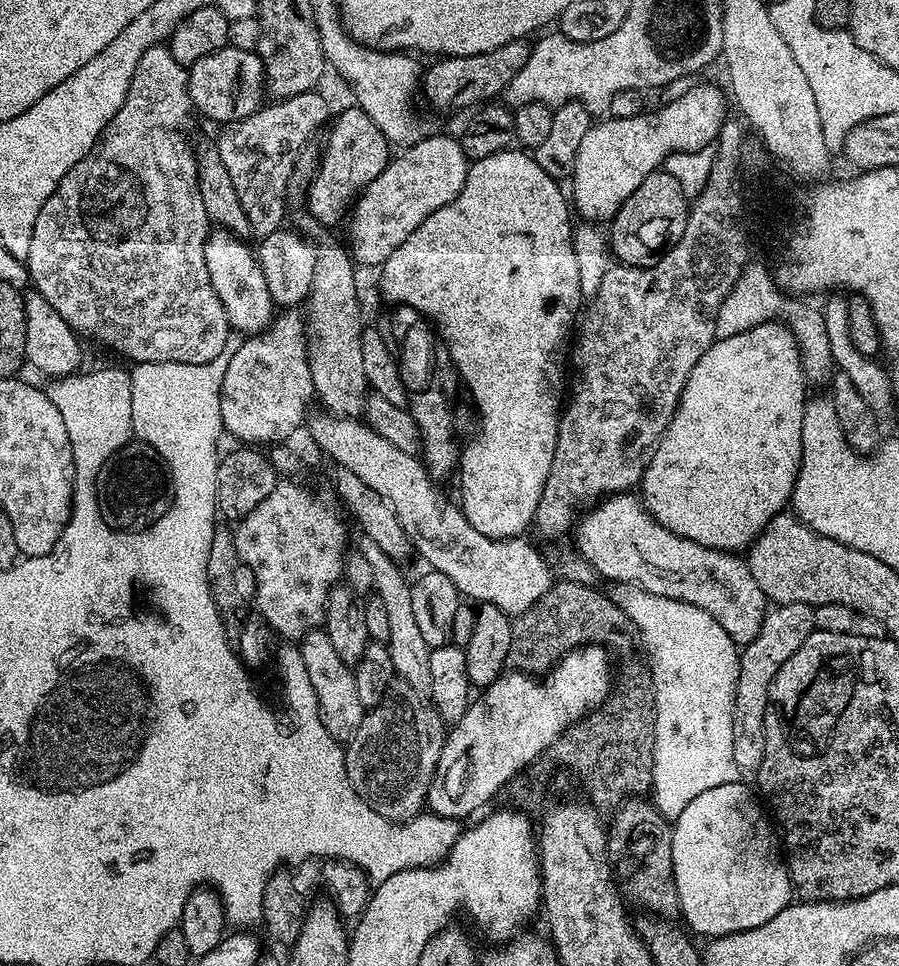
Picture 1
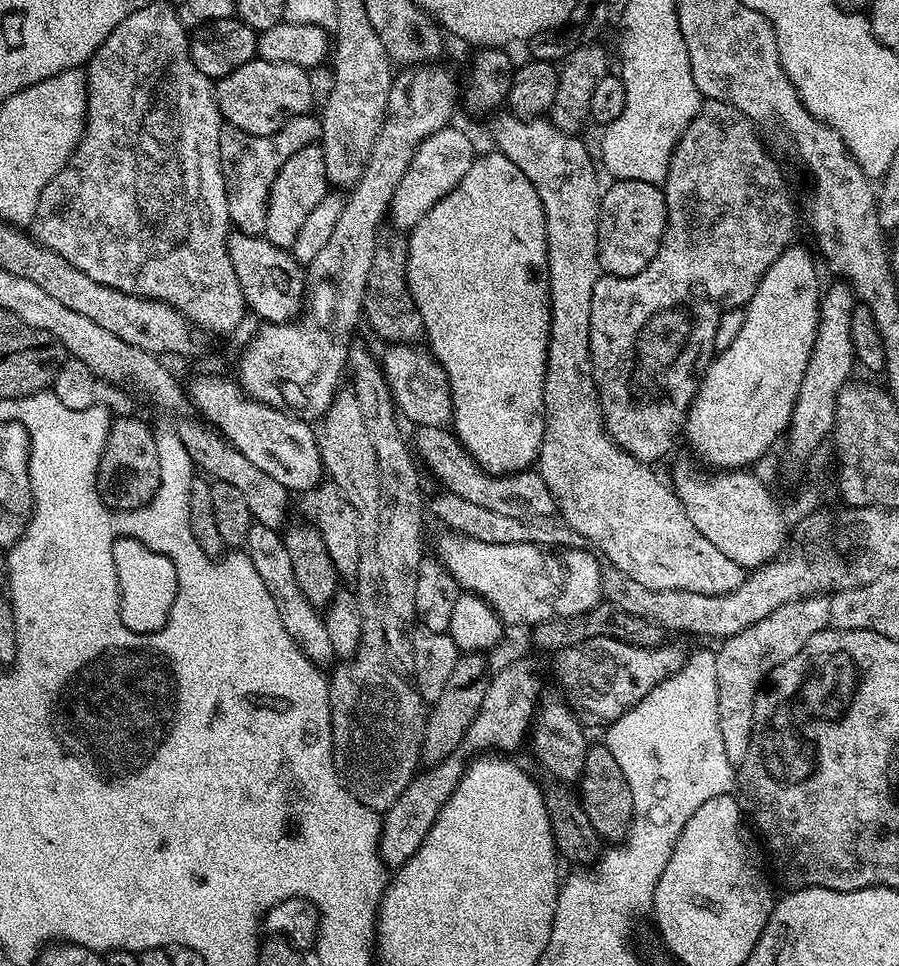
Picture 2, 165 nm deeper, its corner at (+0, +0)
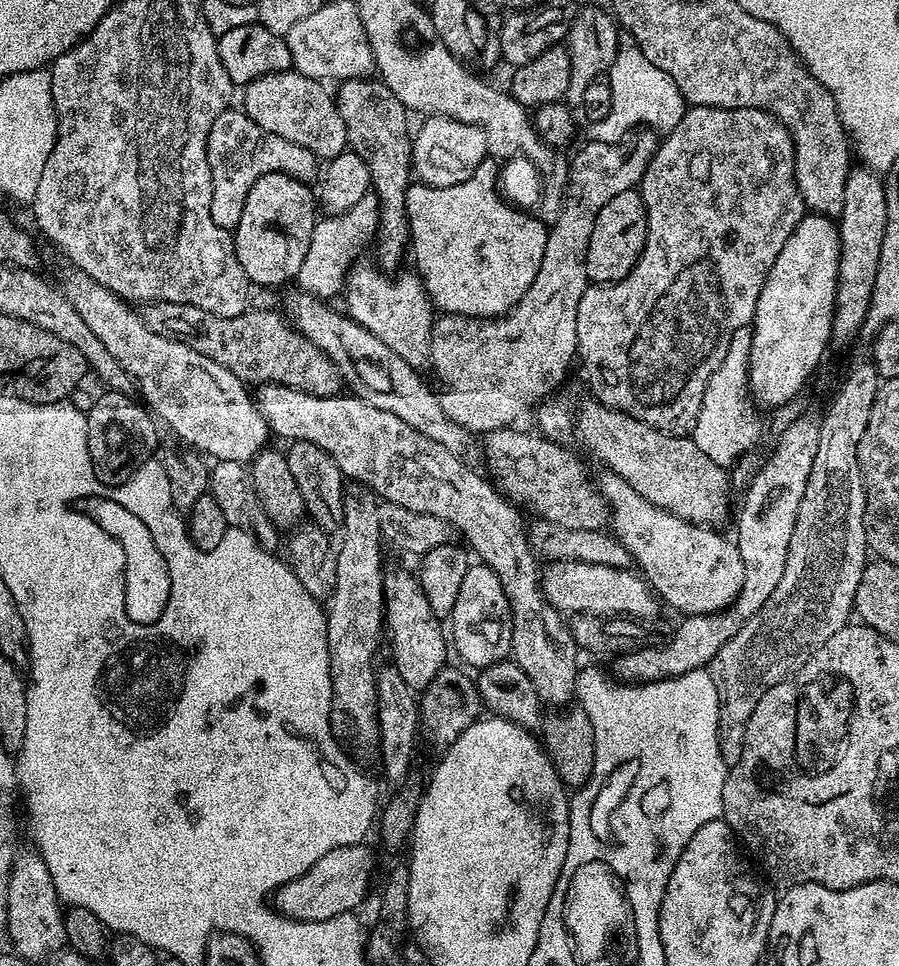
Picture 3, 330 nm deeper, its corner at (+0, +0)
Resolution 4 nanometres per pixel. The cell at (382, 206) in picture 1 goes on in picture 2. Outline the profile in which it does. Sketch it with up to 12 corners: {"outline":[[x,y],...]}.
{"outline":[[454,127],[417,147],[390,220],[411,230],[462,182],[472,140]]}

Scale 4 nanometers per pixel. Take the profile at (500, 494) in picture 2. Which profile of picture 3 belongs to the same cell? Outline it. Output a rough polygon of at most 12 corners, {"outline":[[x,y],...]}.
{"outline":[[509,426],[482,436],[499,491],[547,523],[598,532],[608,503],[579,458]]}

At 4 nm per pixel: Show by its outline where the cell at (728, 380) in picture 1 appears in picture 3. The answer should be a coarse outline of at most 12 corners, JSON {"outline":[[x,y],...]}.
{"outline":[[805,214],[758,294],[748,391],[793,403],[832,340],[840,229]]}

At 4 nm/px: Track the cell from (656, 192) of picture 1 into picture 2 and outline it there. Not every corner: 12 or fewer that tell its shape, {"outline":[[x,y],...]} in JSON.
{"outline":[[616,180],[598,218],[601,273],[633,276],[660,249],[659,184]]}

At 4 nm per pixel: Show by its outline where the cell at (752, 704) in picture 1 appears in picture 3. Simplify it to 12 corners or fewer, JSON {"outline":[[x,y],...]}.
{"outline":[[882,377],[820,420],[782,579],[710,665],[724,763],[762,694],[853,619]]}

